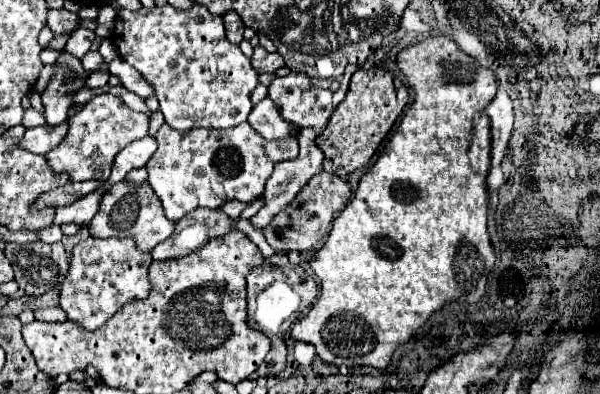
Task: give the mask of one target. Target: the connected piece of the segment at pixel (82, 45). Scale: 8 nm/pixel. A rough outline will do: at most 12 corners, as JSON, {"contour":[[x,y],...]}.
{"contour":[[80,26],[70,34],[66,50],[76,58],[90,50],[96,34]]}

